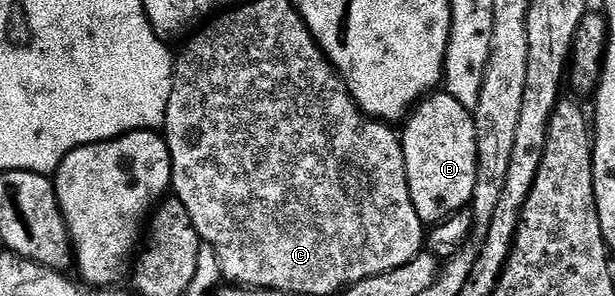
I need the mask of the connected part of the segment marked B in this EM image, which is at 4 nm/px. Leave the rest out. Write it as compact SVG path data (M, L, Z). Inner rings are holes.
M445 90L428 94L411 109L401 128L401 143L405 154L405 174L409 194L417 216L425 226L439 224L454 212L462 212L473 198L473 186L477 186L477 130L472 109L461 106Z

